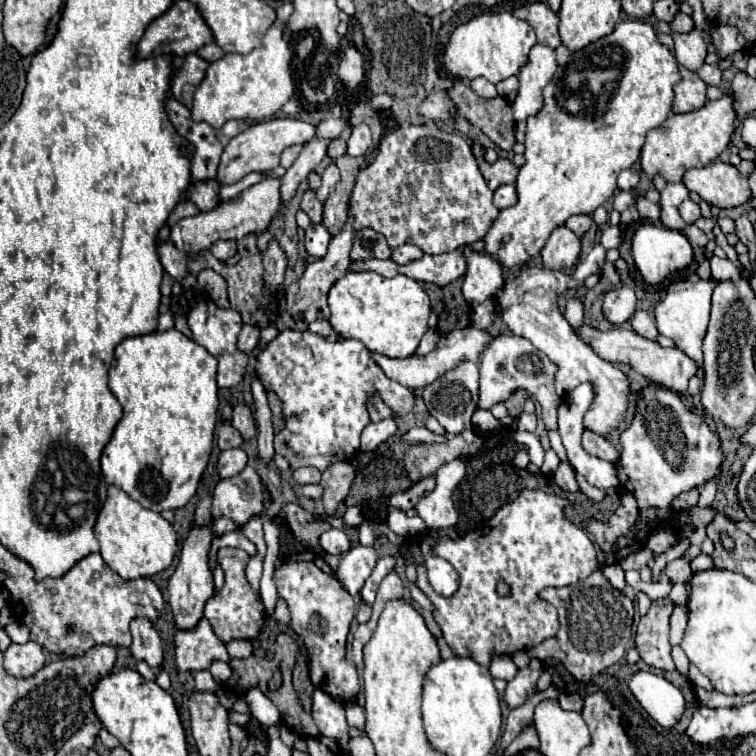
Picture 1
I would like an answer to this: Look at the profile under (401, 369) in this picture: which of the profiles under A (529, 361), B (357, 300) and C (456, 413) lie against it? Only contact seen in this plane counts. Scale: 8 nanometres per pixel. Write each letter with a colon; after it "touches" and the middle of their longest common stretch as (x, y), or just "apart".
A: touches (485, 347)
B: touches (391, 357)
C: touches (448, 371)

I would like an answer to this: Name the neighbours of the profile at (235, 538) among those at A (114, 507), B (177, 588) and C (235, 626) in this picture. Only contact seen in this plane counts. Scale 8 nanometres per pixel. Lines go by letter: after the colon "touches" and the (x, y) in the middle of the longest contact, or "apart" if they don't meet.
A: apart
B: touches (208, 556)
C: touches (232, 547)

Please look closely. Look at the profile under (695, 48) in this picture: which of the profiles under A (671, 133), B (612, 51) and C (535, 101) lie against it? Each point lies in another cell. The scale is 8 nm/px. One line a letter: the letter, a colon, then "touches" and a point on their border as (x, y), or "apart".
A: apart
B: touches (676, 58)
C: apart

